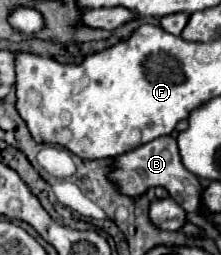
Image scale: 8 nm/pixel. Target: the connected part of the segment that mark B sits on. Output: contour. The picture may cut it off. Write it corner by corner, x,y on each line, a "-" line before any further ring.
161,136
155,138
135,150
129,150
125,154
121,154
119,158
113,160
113,168
109,172
109,180
119,188
119,192
123,196
129,196
133,200
139,200
143,194
147,194
149,188
157,188
163,186
167,188
167,192
171,194
171,198
185,208
185,212
201,212
201,184
197,180
195,174
191,174
181,158
179,158
179,150
177,150
177,142
173,136

